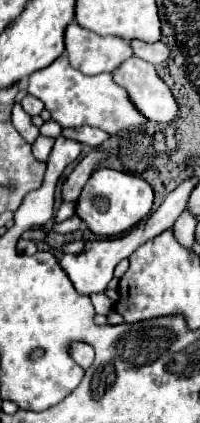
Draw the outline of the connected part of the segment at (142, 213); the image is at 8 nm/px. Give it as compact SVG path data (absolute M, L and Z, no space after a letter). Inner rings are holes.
M99 169L87 181L85 189L77 199L77 215L87 223L87 227L101 237L115 237L133 229L141 219L145 219L153 205L153 191L147 181L137 175L121 173L113 169Z

